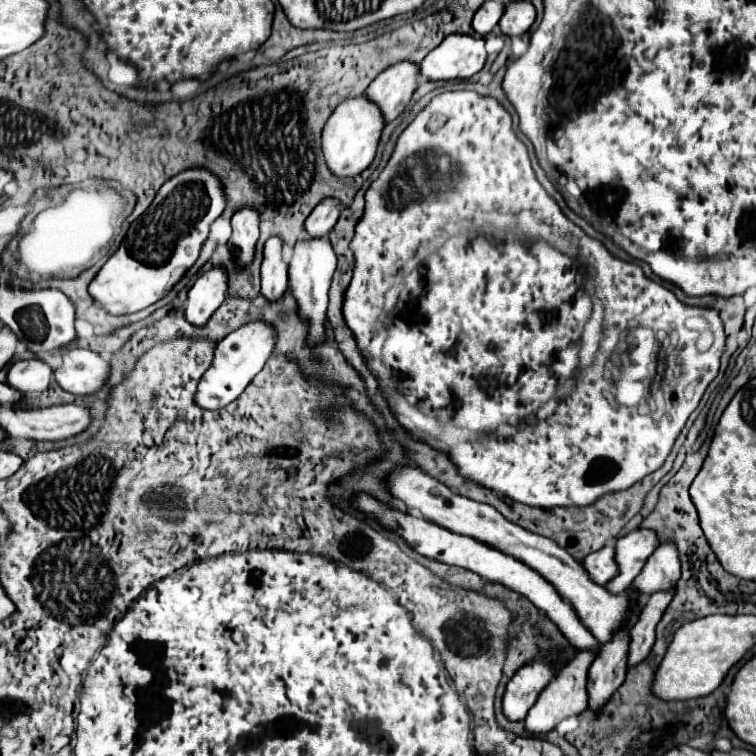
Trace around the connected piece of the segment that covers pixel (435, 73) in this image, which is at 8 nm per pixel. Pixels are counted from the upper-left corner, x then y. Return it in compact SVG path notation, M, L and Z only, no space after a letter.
M450 34L420 62L420 74L432 82L462 80L480 72L484 62L486 50L480 36Z

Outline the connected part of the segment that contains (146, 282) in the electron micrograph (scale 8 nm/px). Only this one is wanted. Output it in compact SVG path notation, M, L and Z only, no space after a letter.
M180 172L180 176L166 180L148 210L130 224L118 250L94 276L88 294L114 316L134 314L158 302L198 260L210 224L222 210L224 194L210 172Z

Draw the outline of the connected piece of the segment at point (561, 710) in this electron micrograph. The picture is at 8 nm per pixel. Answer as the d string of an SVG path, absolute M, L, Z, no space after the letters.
M578 652L578 656L556 676L544 692L538 696L538 702L530 708L526 720L524 720L524 730L528 736L540 736L556 730L558 722L570 718L570 716L580 716L586 706L588 706L588 696L586 696L586 678L588 678L588 668L592 664L594 656L592 652Z

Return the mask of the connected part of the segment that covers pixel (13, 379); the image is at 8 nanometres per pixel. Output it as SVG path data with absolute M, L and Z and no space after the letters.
M38 358L16 360L8 370L8 384L24 394L42 392L50 386L52 376L52 368Z

